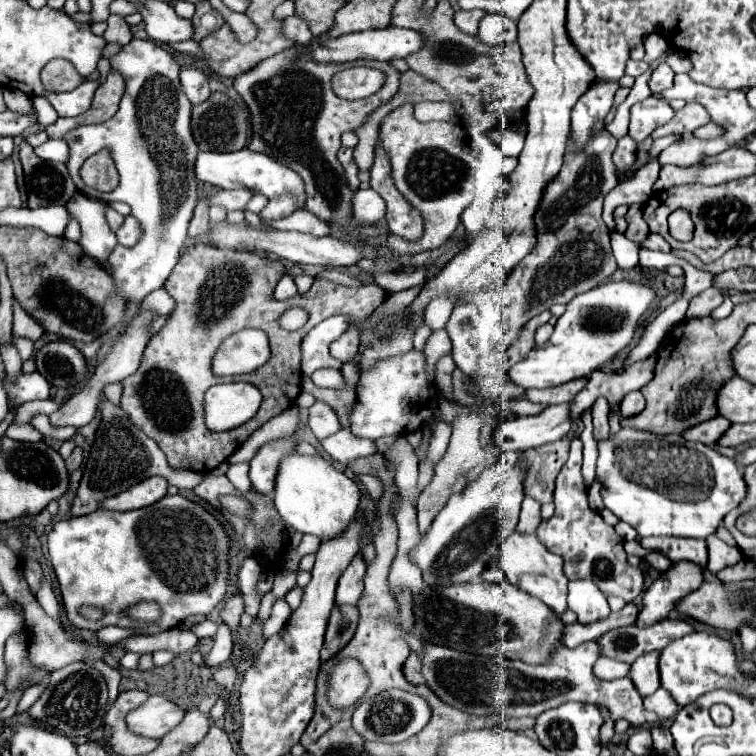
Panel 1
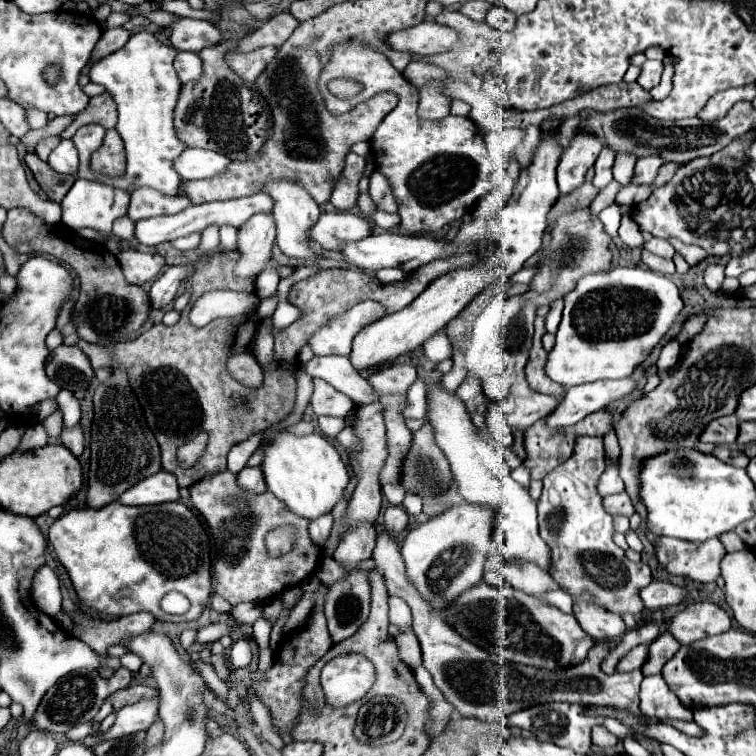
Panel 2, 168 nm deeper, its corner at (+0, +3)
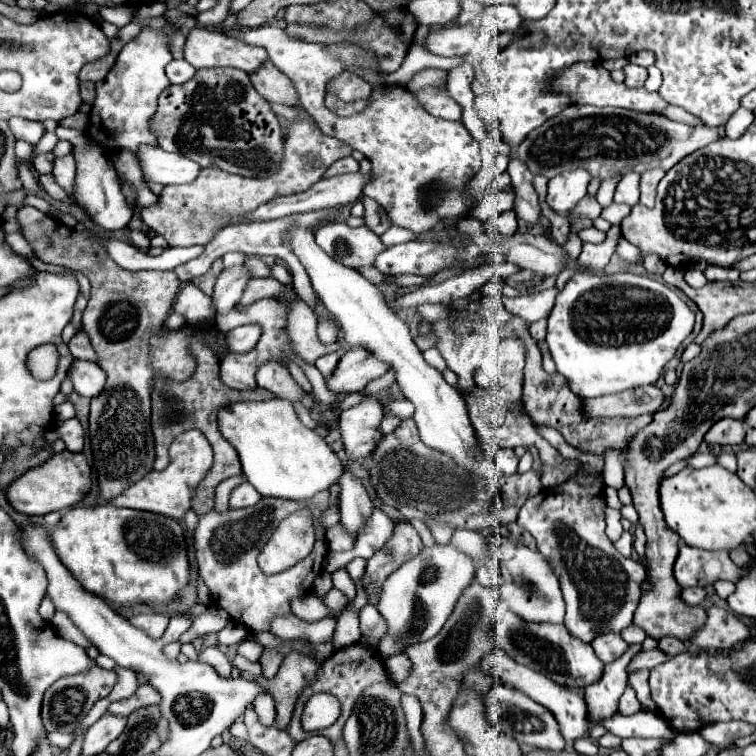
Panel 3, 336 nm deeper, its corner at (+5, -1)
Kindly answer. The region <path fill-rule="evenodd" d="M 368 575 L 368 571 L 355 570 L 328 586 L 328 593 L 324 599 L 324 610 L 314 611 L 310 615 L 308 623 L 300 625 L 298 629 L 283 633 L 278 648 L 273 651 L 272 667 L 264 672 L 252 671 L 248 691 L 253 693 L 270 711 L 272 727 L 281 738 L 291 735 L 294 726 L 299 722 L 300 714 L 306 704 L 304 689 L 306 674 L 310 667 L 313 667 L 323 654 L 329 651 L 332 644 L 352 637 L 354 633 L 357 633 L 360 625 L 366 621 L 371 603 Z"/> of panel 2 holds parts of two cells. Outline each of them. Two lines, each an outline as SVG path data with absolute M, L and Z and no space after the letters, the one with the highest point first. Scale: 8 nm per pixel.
M355 570L355 572L350 572L344 578L333 582L333 585L328 586L323 609L332 644L337 644L348 637L352 637L354 633L357 633L360 625L363 625L366 621L371 603L368 575L368 571Z
M314 611L308 619L308 623L300 625L298 629L292 629L283 633L278 648L274 652L272 667L261 672L252 671L251 681L248 682L248 691L263 703L270 711L272 727L278 736L284 738L291 735L294 726L298 724L300 714L305 707L304 689L306 686L306 674L323 654L332 646L331 637L327 628L327 619L323 611Z

